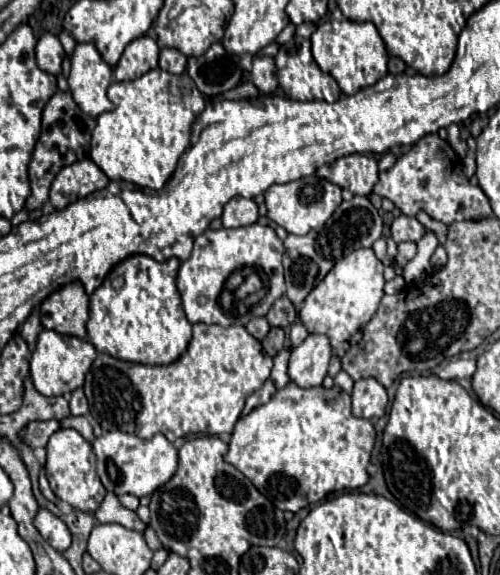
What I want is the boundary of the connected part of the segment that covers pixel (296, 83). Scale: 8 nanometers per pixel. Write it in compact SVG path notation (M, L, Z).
M294 36L290 42L282 44L278 54L274 56L276 62L276 76L278 76L278 84L280 88L286 92L288 98L298 98L302 102L312 100L324 100L328 103L335 102L340 96L340 88L336 84L336 80L332 76L326 76L318 64L312 58L310 52L310 40L302 38L302 36Z

